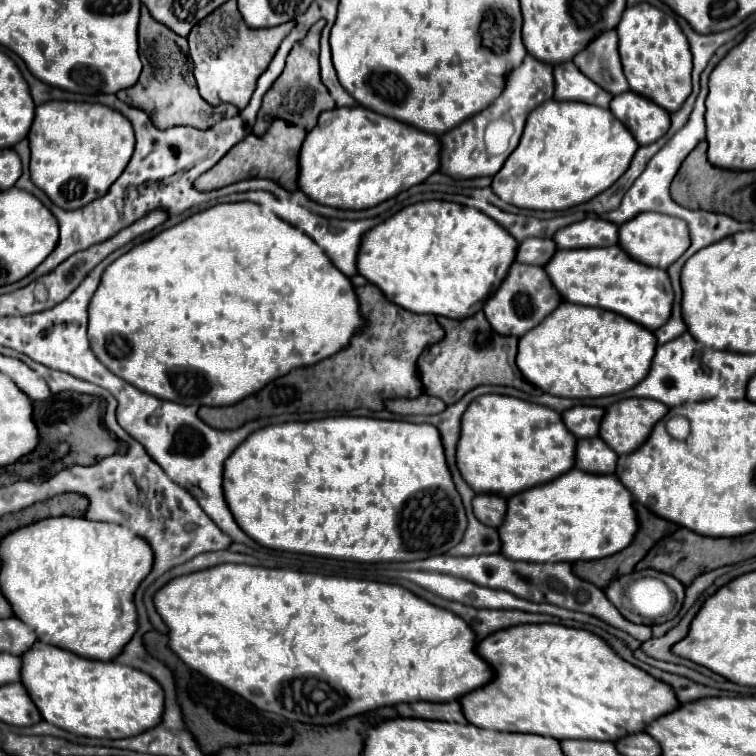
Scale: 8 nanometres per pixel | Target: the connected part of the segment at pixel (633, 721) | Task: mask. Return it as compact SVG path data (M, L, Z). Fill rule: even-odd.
M524 624L524 626L512 626L508 630L500 630L488 638L484 638L480 644L478 644L478 652L480 656L484 656L492 668L496 670L496 678L486 684L484 688L478 688L474 692L470 692L468 696L460 698L460 702L464 702L464 714L468 714L468 720L474 724L474 726L480 726L480 728L490 728L490 730L500 730L500 732L528 732L528 734L540 734L540 736L552 736L552 738L558 738L558 740L566 740L566 738L582 738L582 740L620 740L624 736L630 736L630 734L638 734L638 732L644 732L644 728L654 722L656 718L660 718L660 714L670 714L674 712L680 702L676 698L676 692L670 684L664 684L662 680L650 676L648 672L640 670L638 666L622 660L608 644L606 640L602 640L600 636L588 632L588 630L578 630L578 628L568 628L568 626L560 626L560 624Z

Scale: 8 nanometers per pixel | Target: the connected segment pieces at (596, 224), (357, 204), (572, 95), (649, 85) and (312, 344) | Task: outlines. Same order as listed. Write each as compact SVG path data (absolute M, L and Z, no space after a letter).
M586 218L560 230L554 242L558 244L560 250L614 246L618 244L618 226L602 218Z
M364 106L336 108L320 114L318 124L308 132L298 154L298 168L298 190L310 200L340 210L366 210L424 182L436 172L436 136L400 124L394 118L376 114Z
M572 62L554 66L554 84L554 100L586 102L600 108L608 108L612 100L610 94L604 94L604 90L600 90L594 82L588 82L588 78L584 78Z
M636 4L626 8L618 32L618 52L624 68L624 76L634 94L640 94L666 112L676 112L692 92L690 72L692 72L692 54L686 36L682 34L678 22L672 16L666 16L652 4Z
M254 202L216 204L160 232L158 236L134 246L130 252L122 254L104 270L102 282L90 302L88 312L90 312L90 324L88 324L90 346L104 366L108 366L116 376L124 378L138 390L144 390L162 400L178 404L194 404L194 406L232 406L244 400L246 396L256 394L268 382L288 374L290 370L314 366L316 362L336 354L338 350L346 348L352 342L352 338L366 326L350 278L344 276L330 262L324 250L302 230L294 228L292 224L278 218L274 212L268 212Z

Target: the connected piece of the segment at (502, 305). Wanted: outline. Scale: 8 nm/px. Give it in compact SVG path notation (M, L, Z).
M514 262L506 280L498 288L498 292L484 304L484 314L486 314L494 332L498 332L500 336L520 338L528 330L538 326L552 310L556 310L560 302L562 302L562 296L550 282L544 268Z

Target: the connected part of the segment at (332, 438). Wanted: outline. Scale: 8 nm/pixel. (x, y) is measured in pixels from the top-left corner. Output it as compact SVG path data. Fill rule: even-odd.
M336 416L336 418L322 418L312 422L286 422L276 426L266 426L256 430L248 436L226 460L224 464L224 496L228 506L238 522L238 526L254 538L258 544L284 550L284 552L298 552L298 554L314 554L324 558L336 560L354 560L354 562L408 562L430 558L436 554L446 554L454 548L468 526L466 510L462 498L454 486L450 468L446 464L444 446L440 440L440 430L432 424L412 424L402 420L376 420L376 418L354 418L354 416Z

